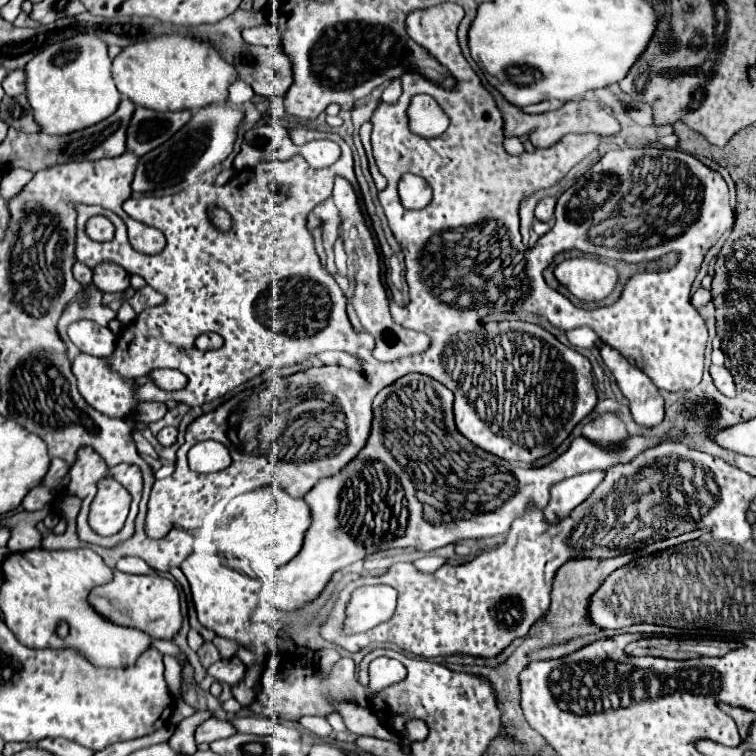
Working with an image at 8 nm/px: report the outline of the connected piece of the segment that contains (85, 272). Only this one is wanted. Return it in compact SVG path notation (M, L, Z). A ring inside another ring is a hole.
M76 262L72 270L74 270L74 278L76 278L82 286L90 286L90 284L92 284L92 270L90 270L88 266Z

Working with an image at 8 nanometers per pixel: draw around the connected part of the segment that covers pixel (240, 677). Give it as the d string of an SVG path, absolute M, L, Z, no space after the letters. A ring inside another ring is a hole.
M226 658L226 660L218 660L216 664L212 664L208 668L208 672L218 680L218 682L226 682L230 686L238 686L244 682L246 678L246 666L240 658Z

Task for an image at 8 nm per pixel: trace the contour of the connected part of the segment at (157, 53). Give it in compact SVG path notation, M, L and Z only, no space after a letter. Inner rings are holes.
M162 34L152 40L146 40L138 46L126 46L112 60L112 74L116 88L120 94L128 96L136 106L156 108L156 110L200 110L210 104L220 104L228 98L228 88L238 80L238 72L230 66L220 54L218 48L208 44L206 40L196 40L192 36L182 34Z

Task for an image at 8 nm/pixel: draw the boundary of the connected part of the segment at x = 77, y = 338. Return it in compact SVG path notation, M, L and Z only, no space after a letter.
M92 320L72 322L68 326L68 336L80 352L86 352L92 356L108 356L116 342L116 336L108 328Z

